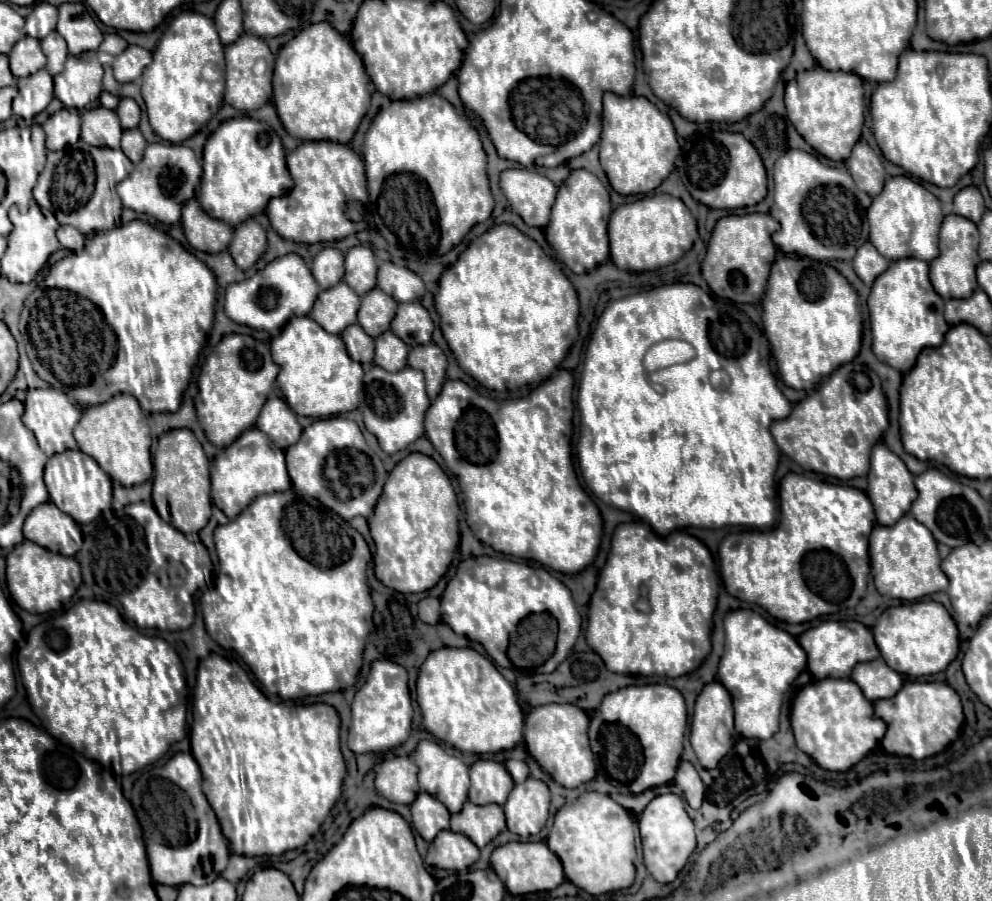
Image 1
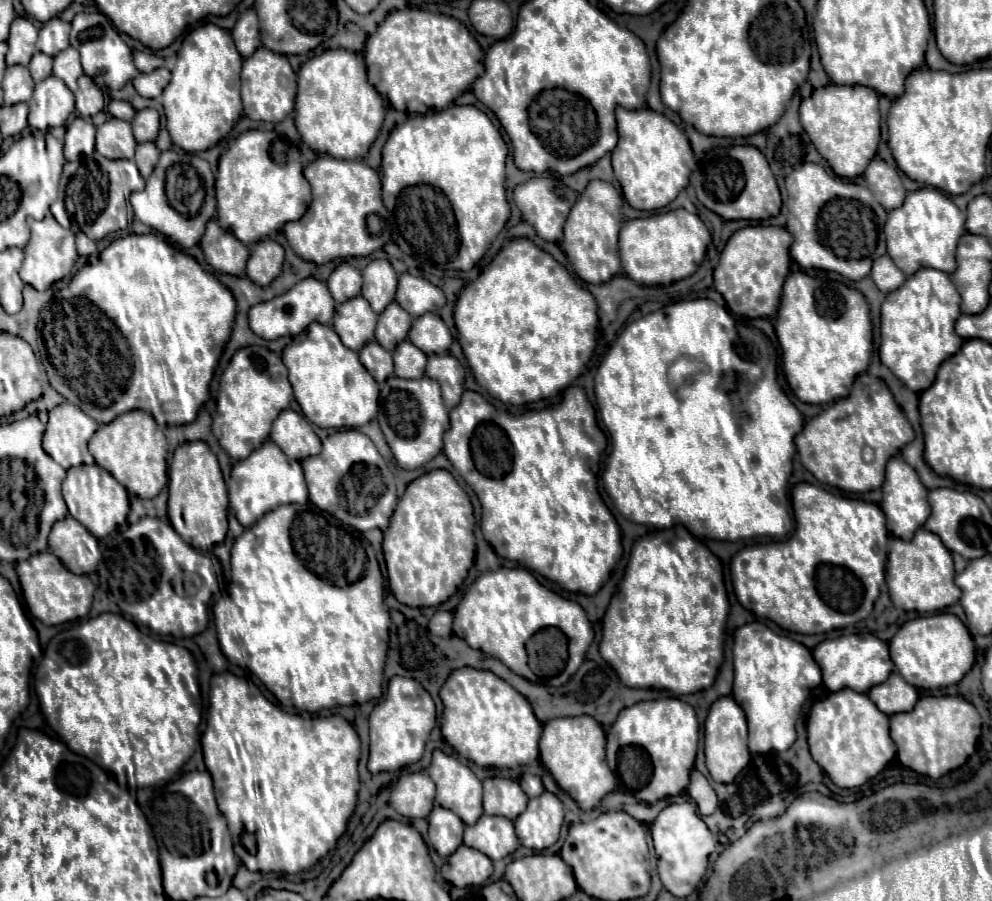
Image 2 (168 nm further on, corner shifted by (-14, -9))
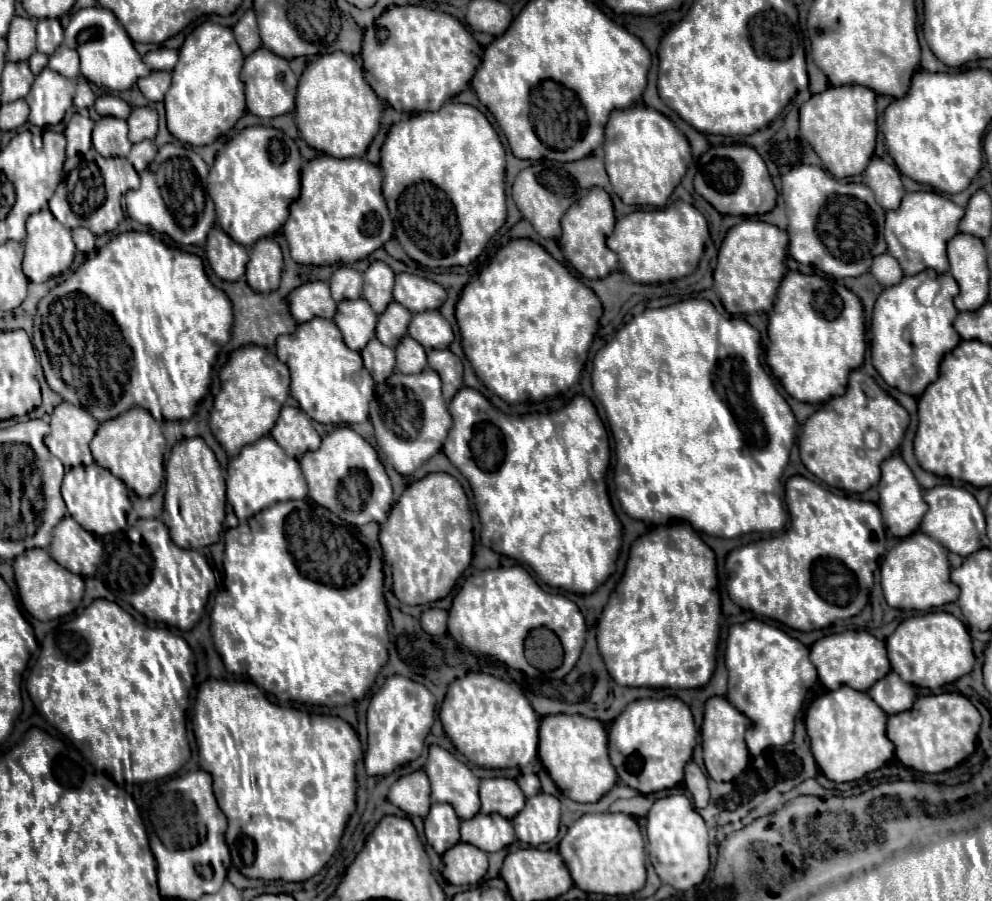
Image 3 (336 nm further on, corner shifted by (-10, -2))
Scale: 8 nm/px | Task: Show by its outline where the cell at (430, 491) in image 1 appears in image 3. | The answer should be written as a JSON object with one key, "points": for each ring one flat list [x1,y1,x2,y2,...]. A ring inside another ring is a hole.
{"points":[[446,473,414,481,380,529,384,561,392,567,394,595,402,603,426,605,444,599,472,561,472,513,462,485]]}

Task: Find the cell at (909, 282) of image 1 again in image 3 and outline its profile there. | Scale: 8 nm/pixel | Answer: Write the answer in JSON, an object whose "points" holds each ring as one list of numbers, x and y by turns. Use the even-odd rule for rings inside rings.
{"points":[[926,269,918,275,906,275,898,285,892,285,880,293,872,313,872,365,886,381,886,385,900,389,906,395,920,397,924,389,938,379,938,365,942,357,960,343,960,335,952,327,958,311,954,307,954,295,958,293,956,281,950,273,938,275],[926,279,940,283,940,293,930,307,924,307,916,299,916,289]]}

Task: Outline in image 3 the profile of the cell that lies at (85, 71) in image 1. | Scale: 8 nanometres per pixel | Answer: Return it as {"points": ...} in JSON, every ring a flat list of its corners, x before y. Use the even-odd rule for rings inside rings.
{"points":[[80,75,80,77,76,79,76,97,74,97,74,105,76,105,78,109,92,107,92,105,94,105,94,99,96,99,96,95,92,93,88,81]]}

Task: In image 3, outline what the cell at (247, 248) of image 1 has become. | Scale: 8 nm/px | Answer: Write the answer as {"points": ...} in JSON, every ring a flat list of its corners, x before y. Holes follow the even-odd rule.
{"points":[[260,239,250,249,250,261,246,267,246,283,256,293,270,293,280,287,282,275,282,251,272,239]]}

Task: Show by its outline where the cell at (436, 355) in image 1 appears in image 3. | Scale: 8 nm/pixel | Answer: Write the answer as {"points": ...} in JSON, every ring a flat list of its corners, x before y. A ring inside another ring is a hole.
{"points":[[440,349,428,353,428,365,440,375,444,387,444,399,450,401,456,395,456,391,464,385,462,361,450,349]]}

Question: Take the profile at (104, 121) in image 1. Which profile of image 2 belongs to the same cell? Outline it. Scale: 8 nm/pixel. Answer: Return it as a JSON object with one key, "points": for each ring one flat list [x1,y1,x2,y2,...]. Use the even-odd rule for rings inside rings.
{"points":[[110,118,96,132,96,150,106,158,134,158,136,140,128,122]]}

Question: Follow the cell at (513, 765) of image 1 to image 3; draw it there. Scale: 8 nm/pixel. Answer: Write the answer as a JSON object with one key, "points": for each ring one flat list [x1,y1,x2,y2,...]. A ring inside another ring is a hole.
{"points":[[530,773,530,775,520,775,520,777,516,779,516,783,520,785,520,789,524,791,526,797,532,797,532,795,538,795,538,793,540,793,540,779,538,779,534,773]]}

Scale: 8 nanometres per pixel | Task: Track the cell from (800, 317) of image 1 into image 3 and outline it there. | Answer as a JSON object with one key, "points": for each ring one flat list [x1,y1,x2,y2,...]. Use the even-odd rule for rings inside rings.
{"points":[[798,271,786,273,778,289,778,297,768,321,768,347,765,349,765,364,780,379,790,397,802,403,822,403,830,397,844,395,850,371,858,369,864,361,867,348,866,323,860,299,834,279,820,275,802,275]]}

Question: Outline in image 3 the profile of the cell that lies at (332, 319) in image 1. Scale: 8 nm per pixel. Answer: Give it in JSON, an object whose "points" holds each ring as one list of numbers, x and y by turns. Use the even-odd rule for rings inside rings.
{"points":[[346,299,344,303,338,303,338,311,334,315,334,323,342,331,344,343,354,351,362,351,374,337,376,319,378,315,368,307,368,303,364,303,364,299]]}

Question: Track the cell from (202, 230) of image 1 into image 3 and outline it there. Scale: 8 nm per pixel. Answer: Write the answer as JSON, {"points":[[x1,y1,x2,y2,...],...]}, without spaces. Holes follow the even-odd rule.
{"points":[[214,227,208,235,206,257,210,261,212,271,224,281,234,283,244,277,244,267,248,263,248,251,244,245,228,237,220,227]]}

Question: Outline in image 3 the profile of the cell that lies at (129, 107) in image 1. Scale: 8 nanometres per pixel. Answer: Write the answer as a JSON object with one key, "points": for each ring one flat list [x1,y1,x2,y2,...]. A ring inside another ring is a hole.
{"points":[[136,107,128,117,130,139,132,143,140,143,144,139,154,139,158,131,158,115,150,107]]}

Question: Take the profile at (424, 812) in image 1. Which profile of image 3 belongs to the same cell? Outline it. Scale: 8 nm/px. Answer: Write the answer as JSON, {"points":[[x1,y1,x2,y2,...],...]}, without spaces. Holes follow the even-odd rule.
{"points":[[434,803,430,807,428,817,424,819,426,825,426,841,434,847,438,855,448,851,452,845,460,841,460,819,456,817,454,809,448,803]]}

